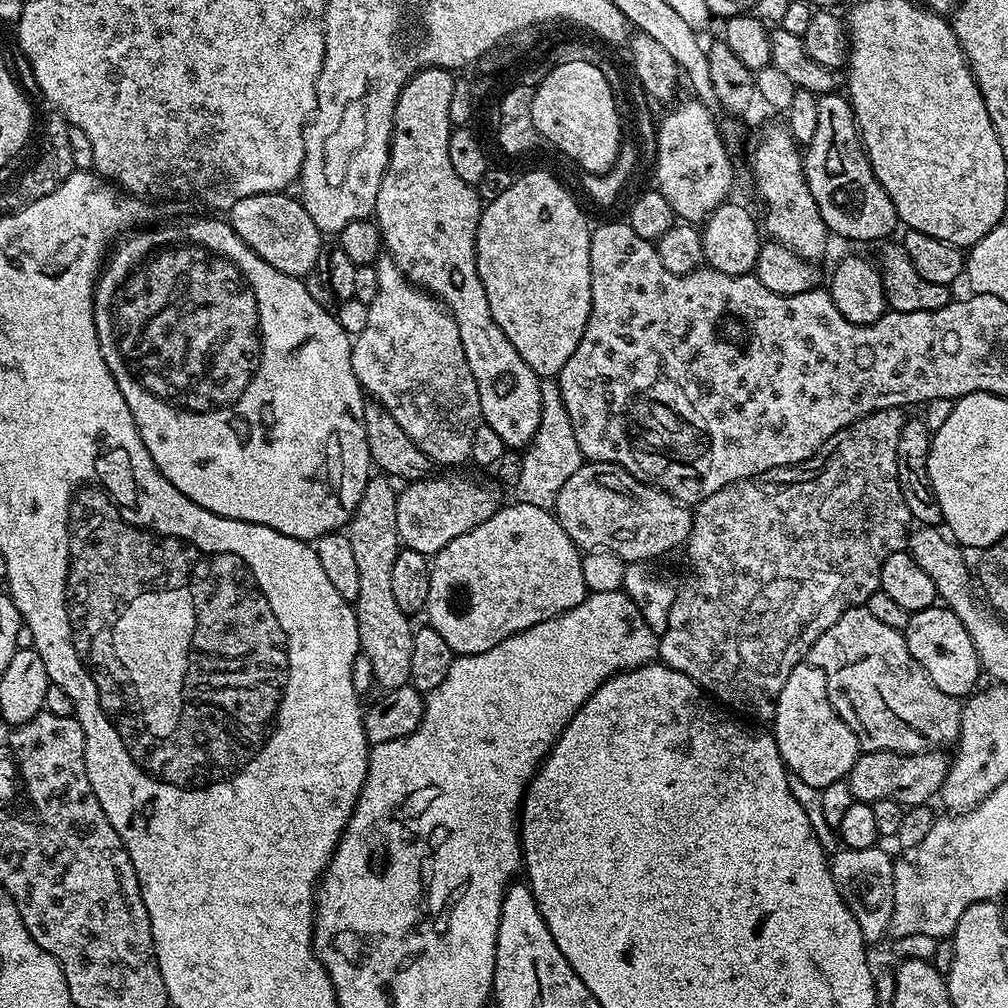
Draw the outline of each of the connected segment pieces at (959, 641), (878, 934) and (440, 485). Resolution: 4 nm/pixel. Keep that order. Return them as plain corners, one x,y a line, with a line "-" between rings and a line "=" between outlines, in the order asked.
933,606
913,612
909,615
908,624
902,631
914,662
922,666
930,682
934,682
934,686
938,686
942,694
964,698
977,687
976,679
982,676
982,669
978,654
974,650
974,642
970,642
966,626
958,622
958,616
949,608
=
879,847
866,850
849,848
835,853
830,860
838,894
842,894
850,914
854,914
865,941
868,942
889,935
894,910
894,860
880,851
=
428,476
405,483
396,497
396,532
403,547
429,558
462,534
482,526
496,513
496,496
468,476

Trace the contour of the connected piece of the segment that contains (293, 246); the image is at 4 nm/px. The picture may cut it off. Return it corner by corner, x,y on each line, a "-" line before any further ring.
267,192
254,194
250,198
242,198
227,209
226,219
231,224
234,234
258,254
274,270
287,276
308,278
315,273
319,252
322,247
322,233
314,226
314,218
306,214
303,204
295,195
284,192

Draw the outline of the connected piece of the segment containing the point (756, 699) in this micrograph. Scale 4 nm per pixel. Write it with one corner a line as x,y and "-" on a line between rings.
887,408
863,416
858,422
838,430
838,434
834,434
820,451
801,464
792,464
789,468
776,468
773,472
765,472
759,478
740,480
737,484
718,490
718,494
710,494
710,498
695,505
692,529
686,541
688,564
692,567
692,581
684,589
681,587
677,591
673,609
670,610
669,626
659,635
659,659
666,667
686,674
709,697
717,696
726,707
733,708
744,716
768,721
775,717
778,694
782,694
782,686
786,686
790,670
805,663
810,646
814,646
814,642
818,642
818,638
822,638
822,634
826,634
826,630
830,630
830,626
834,626
834,622
838,622
838,618
842,618
846,610
867,605
870,594
880,591
882,562
886,562
890,553
903,552
908,547
908,524
913,523
913,518
902,494
896,453
898,434
902,434
905,419
904,408

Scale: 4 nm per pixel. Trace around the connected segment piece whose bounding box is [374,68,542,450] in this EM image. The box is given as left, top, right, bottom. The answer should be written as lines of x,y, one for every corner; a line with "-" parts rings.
427,68
416,76
410,77
406,82
406,86
396,103
396,113
392,119
392,147
388,149
388,169
382,178
382,186
378,186
374,219
376,225
380,227
380,233
384,239
384,252
395,262
398,270
402,270
402,274
410,283
415,284
417,288
423,288
424,291
429,292
431,296
435,296
437,300
441,301
454,318
454,322
458,326
458,338
462,338
462,350
466,350
466,362
470,362
470,374
474,374
474,382
478,382
481,421
488,424
490,430
497,432
498,438
502,438
505,449
523,450
531,444
542,418
542,390
540,389
542,380
533,368
526,366
522,354
518,354
518,350
514,350
510,338
506,338
506,334
502,334
502,326
498,326
498,322
494,322
494,314
490,314
490,302
486,302
486,290
482,286
482,278
478,278
476,231
480,221
482,201
480,193
476,191
475,187
462,182
462,178
458,178
458,174
454,174
454,166
450,166
450,134
454,127
450,118
450,102
457,83
452,76
453,73
447,68

